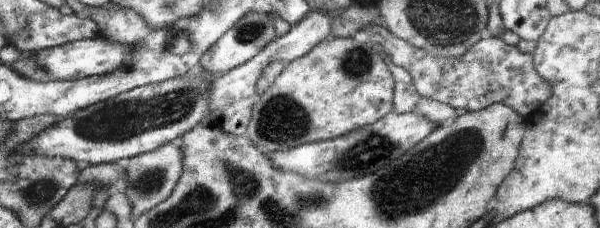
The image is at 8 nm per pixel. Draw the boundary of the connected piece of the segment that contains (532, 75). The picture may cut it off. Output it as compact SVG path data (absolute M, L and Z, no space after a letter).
M369 25L365 29L368 42L379 44L392 62L409 72L420 96L428 97L467 112L483 110L502 103L514 109L526 120L551 97L550 83L535 69L534 55L522 53L517 46L505 43L500 37L481 38L461 57L435 57L428 51L395 37L384 25Z

